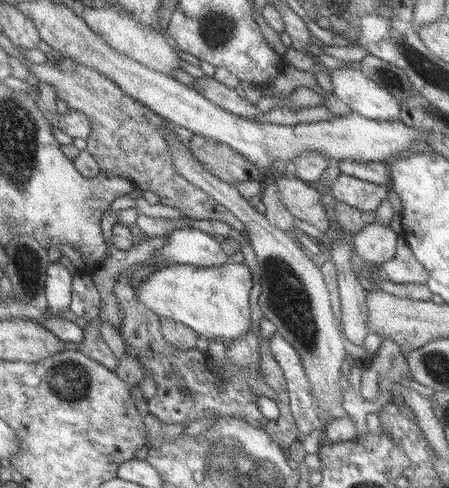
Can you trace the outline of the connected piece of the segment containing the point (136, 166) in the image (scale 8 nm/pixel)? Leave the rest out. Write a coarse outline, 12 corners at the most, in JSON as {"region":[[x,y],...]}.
{"region":[[28,63],[69,112],[88,119],[86,151],[182,218],[226,208],[176,174],[168,123],[96,70]]}

